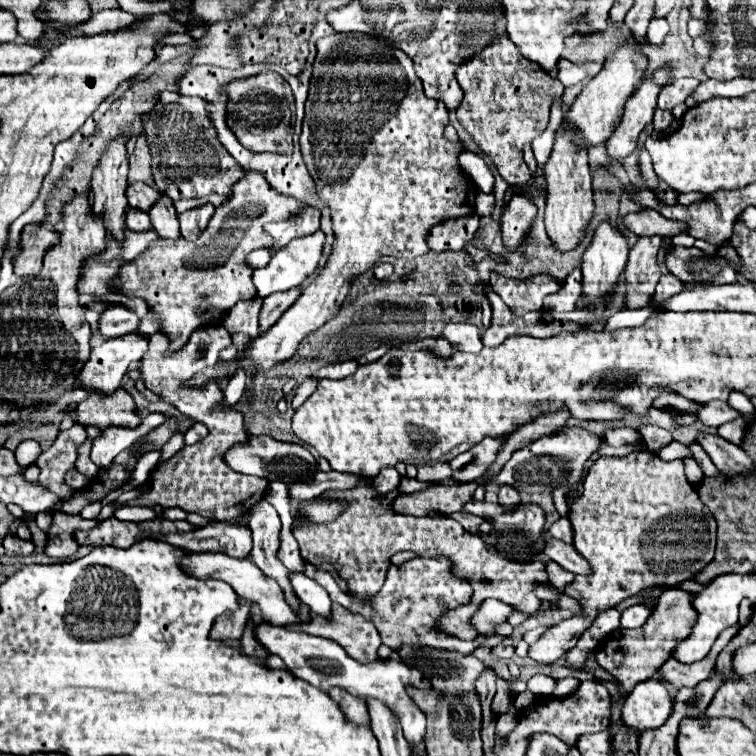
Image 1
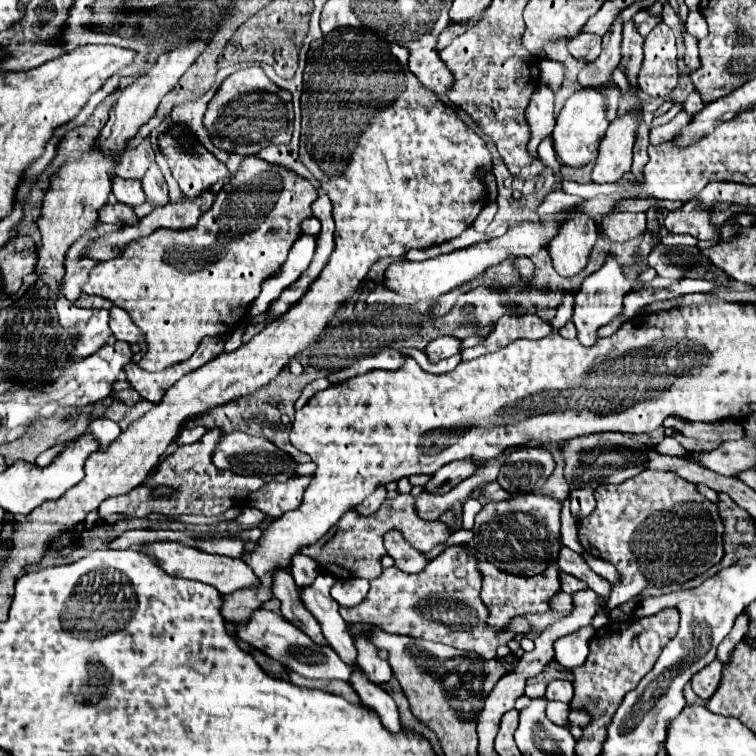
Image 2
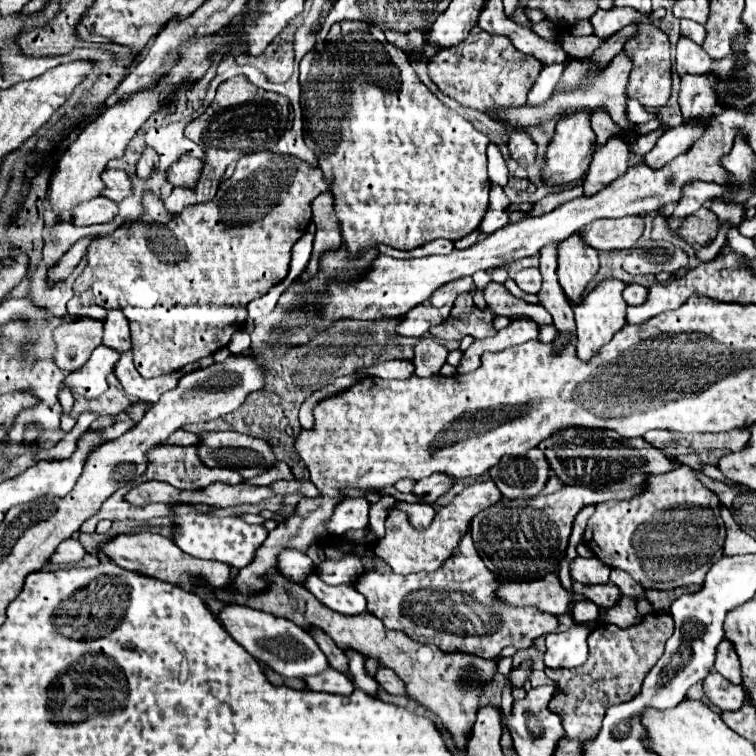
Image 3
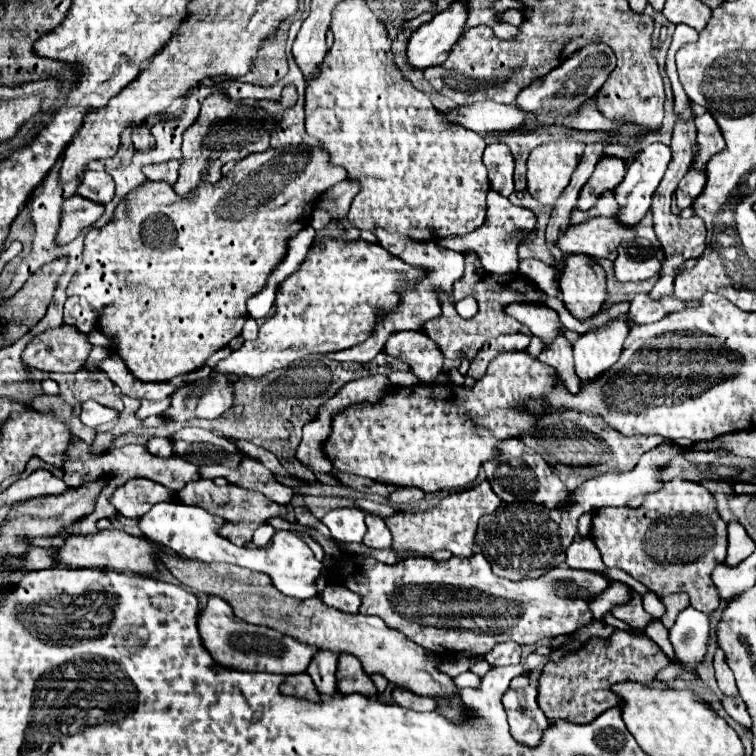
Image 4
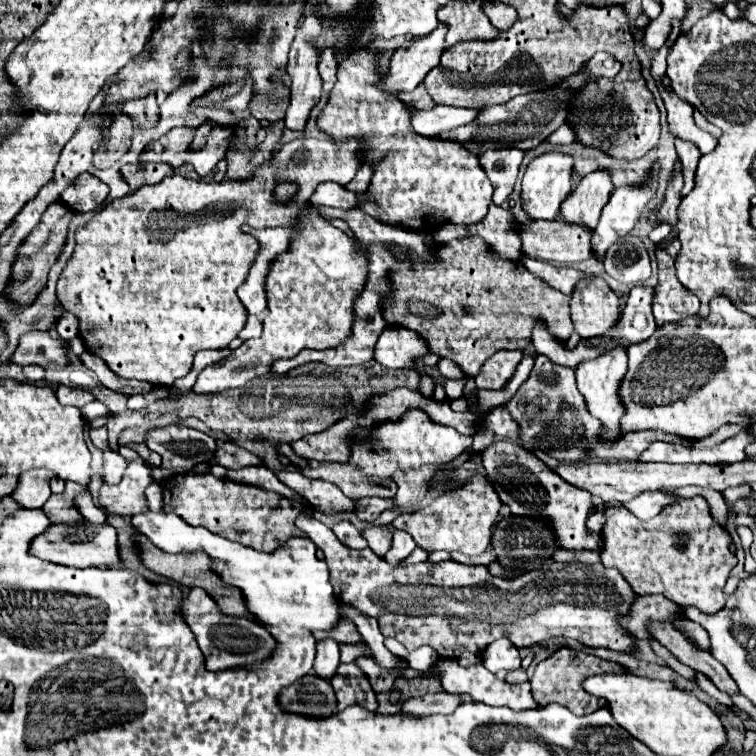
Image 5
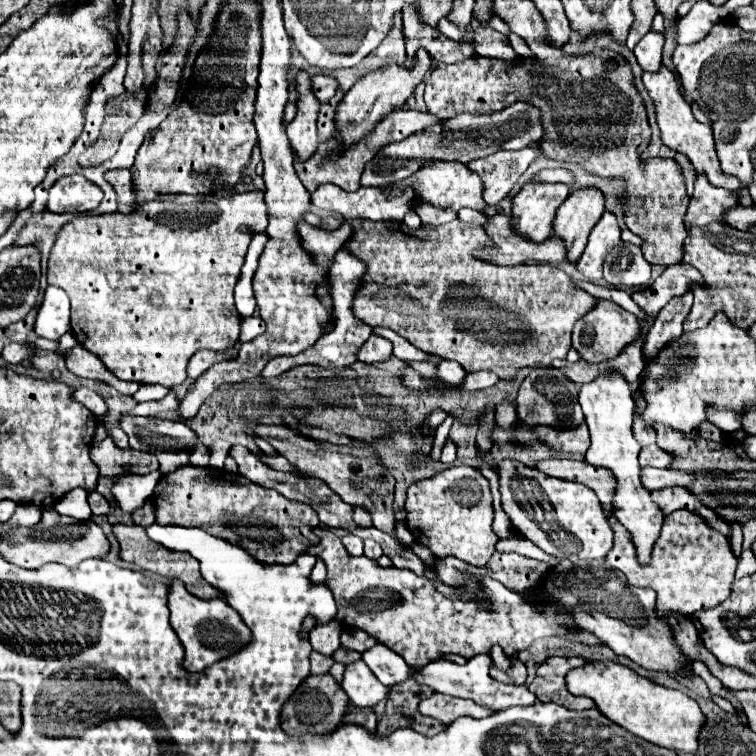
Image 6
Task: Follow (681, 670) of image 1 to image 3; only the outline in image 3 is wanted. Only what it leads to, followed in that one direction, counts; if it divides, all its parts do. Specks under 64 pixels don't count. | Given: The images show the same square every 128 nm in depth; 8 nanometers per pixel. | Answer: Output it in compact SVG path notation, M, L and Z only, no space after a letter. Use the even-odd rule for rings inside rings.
M710 672L704 678L704 694L720 710L738 710L744 700L742 688L736 684L730 684L730 680L720 676L718 672Z

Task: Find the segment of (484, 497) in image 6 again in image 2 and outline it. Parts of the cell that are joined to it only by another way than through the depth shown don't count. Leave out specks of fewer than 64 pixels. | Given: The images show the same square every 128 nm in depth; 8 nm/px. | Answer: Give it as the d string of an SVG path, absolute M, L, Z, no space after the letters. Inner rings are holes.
M490 482L490 484L486 484L486 486L484 486L484 492L486 492L486 496L488 496L490 500L494 500L494 502L502 502L502 500L512 498L512 494L510 494L508 490L504 490L498 482ZM388 532L384 536L384 546L388 548L388 554L394 558L396 566L404 572L420 572L428 564L428 558L414 550L400 532Z

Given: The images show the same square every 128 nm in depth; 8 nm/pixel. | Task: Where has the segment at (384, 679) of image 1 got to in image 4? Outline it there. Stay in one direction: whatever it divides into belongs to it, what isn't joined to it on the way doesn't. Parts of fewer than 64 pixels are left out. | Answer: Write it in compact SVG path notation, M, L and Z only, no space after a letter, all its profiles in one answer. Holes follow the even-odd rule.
M210 596L206 608L200 612L198 630L202 636L204 646L210 650L216 662L250 672L272 672L272 674L300 674L306 672L312 656L318 652L316 648L298 642L292 636L284 636L266 626L254 626L244 620L236 620L228 602L220 600L218 596Z

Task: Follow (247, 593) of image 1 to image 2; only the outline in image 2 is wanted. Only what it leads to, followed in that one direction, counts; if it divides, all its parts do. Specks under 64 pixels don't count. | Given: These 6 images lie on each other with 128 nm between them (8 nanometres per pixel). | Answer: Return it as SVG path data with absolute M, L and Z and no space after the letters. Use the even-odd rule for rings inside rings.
M154 542L154 544L146 544L142 550L154 556L170 576L212 584L224 594L232 594L234 590L240 588L256 588L256 584L260 584L260 580L256 580L256 574L252 572L252 568L248 568L244 560L230 560L228 556L210 556L208 552L202 552L194 546L184 546L180 542Z

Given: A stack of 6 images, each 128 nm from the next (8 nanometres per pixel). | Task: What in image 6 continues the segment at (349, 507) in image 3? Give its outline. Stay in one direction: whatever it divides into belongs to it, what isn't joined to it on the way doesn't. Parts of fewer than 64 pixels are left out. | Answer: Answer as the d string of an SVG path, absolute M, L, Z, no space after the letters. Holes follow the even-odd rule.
M348 534L348 536L344 536L344 538L342 538L342 544L346 546L346 550L348 550L352 556L360 556L360 554L362 554L364 544L362 544L362 540L360 540L358 536Z

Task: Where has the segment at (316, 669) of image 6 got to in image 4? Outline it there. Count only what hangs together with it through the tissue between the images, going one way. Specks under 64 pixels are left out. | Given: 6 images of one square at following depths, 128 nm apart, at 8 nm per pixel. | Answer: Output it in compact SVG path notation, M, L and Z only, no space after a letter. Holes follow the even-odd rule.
M176 554L162 556L162 564L190 590L204 592L210 596L220 596L226 600L234 614L250 624L262 624L268 628L274 628L282 634L294 636L300 642L332 652L348 652L356 656L368 674L382 674L388 682L400 684L420 696L428 698L450 698L456 692L454 678L440 672L440 658L428 656L424 648L418 644L412 644L406 636L400 636L400 632L388 628L384 620L378 616L364 616L364 614L348 614L340 612L336 608L326 606L320 598L308 598L298 600L292 596L284 596L272 580L266 574L252 572L248 568L232 566L232 564L218 564L218 562L198 562L188 560Z

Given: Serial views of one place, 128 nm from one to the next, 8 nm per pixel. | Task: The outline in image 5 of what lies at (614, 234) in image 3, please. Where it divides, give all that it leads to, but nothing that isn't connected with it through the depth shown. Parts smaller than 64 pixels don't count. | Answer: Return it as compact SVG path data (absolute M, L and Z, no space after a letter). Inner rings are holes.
M538 220L532 224L518 224L522 236L522 252L546 262L580 262L592 258L592 232L564 224L564 220Z

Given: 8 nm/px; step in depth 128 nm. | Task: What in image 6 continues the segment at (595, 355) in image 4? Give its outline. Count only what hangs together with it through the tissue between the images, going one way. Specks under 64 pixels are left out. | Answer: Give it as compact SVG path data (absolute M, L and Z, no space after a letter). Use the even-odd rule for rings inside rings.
M618 370L598 374L592 382L582 384L578 402L586 416L586 424L590 428L590 438L592 438L592 444L584 458L588 464L610 468L614 476L618 478L618 488L616 488L616 496L612 502L614 516L632 534L632 540L638 550L638 558L642 564L646 564L650 560L652 544L656 542L660 534L664 514L650 500L650 492L642 488L640 484L640 464L638 464L640 446L632 436L632 418L634 418L636 404L632 400L630 384Z

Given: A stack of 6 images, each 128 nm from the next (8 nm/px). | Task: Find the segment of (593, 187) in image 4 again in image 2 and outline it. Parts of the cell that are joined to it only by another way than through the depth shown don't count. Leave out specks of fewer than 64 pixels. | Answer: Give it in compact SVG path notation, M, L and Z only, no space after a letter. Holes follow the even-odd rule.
M626 112L618 116L600 142L600 154L592 170L592 180L598 184L620 180L632 166L632 146L636 140L636 128L640 126L642 112Z

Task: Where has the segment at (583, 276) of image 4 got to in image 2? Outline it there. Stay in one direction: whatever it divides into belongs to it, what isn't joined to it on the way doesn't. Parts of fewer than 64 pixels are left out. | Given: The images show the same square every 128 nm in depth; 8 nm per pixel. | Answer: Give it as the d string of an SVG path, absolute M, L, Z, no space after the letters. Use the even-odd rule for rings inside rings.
M576 208L564 210L564 212L560 212L560 216L562 216L562 220L558 222L556 236L548 242L548 254L552 258L556 272L560 272L560 276L574 276L588 262L588 254L598 238L598 226L596 226L596 220L592 220L588 214L584 214Z

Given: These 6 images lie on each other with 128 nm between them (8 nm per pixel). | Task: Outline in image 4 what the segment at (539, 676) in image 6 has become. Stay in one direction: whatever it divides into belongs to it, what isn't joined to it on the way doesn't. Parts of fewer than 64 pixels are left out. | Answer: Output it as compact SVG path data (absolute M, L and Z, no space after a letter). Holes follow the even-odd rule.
M614 630L608 640L590 638L580 652L558 664L548 662L540 676L538 704L550 722L568 720L572 724L590 724L596 716L620 704L620 696L612 692L614 684L638 682L650 686L656 672L664 668L664 664L668 664L668 656L642 630Z

